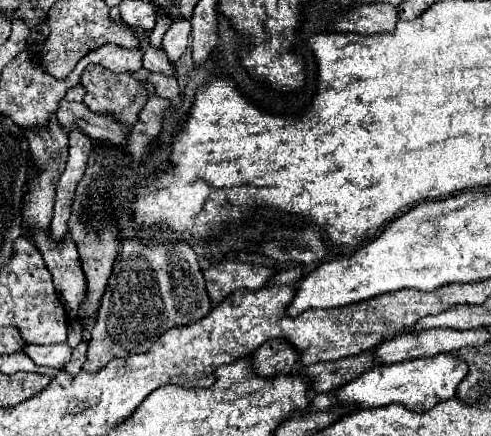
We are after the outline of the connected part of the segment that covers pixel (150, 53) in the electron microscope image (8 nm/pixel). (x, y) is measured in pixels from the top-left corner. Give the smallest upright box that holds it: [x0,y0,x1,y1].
[133,29,175,77]

